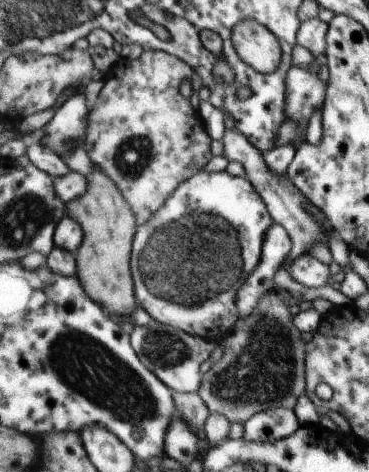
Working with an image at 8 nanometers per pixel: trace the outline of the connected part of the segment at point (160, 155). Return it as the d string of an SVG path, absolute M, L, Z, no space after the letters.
M143 51L136 60L123 59L114 66L94 110L89 110L85 150L95 165L104 170L120 188L128 207L135 214L136 225L144 225L150 220L176 186L188 176L196 175L196 170L202 170L212 158L208 150L210 138L204 132L196 110L178 92L182 78L190 82L192 75L192 68L176 56L162 51Z

